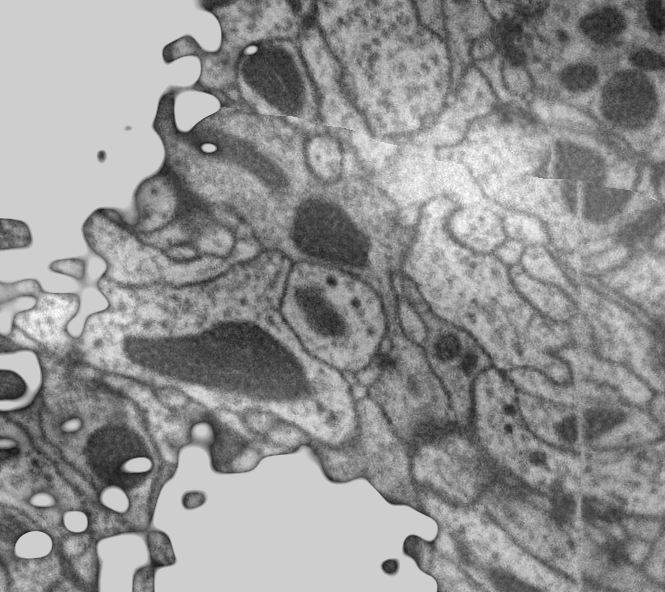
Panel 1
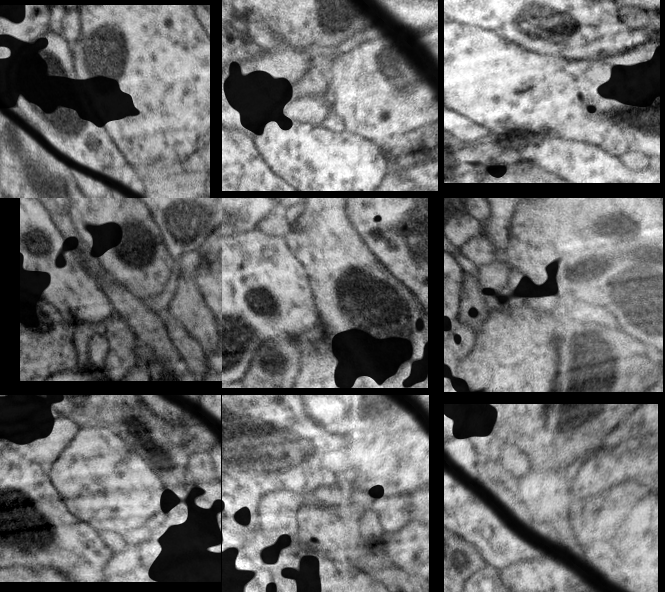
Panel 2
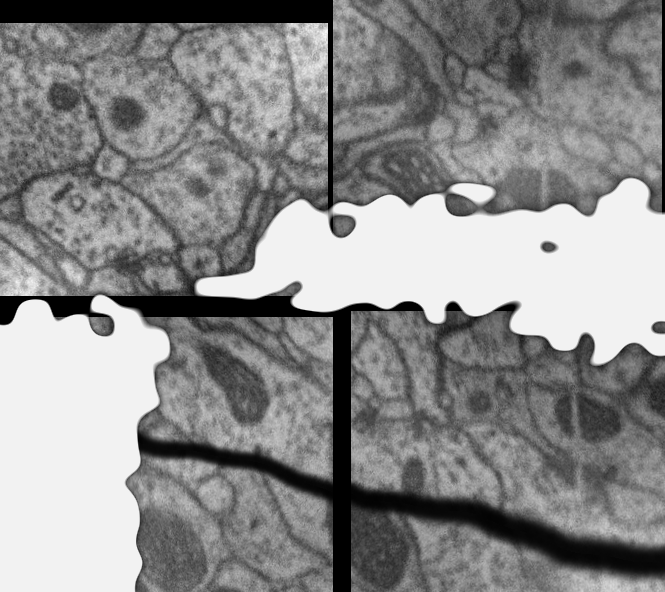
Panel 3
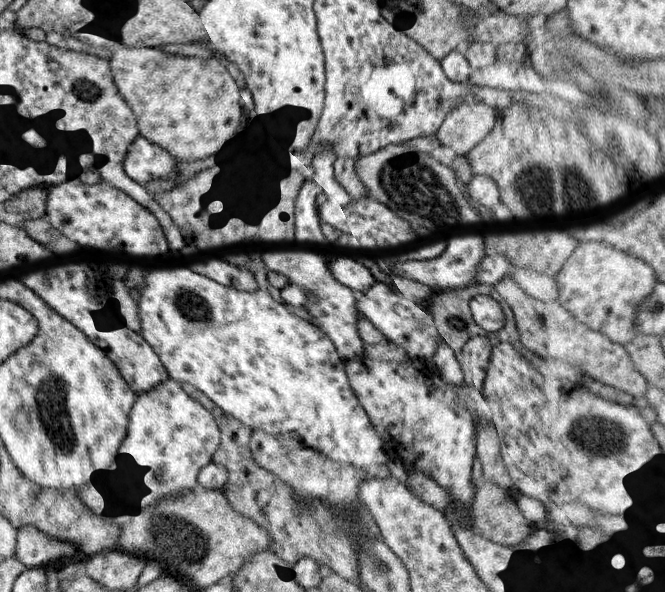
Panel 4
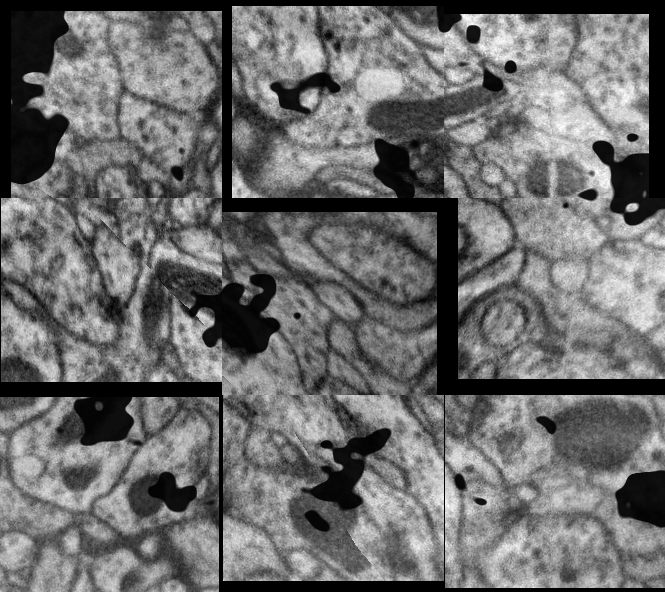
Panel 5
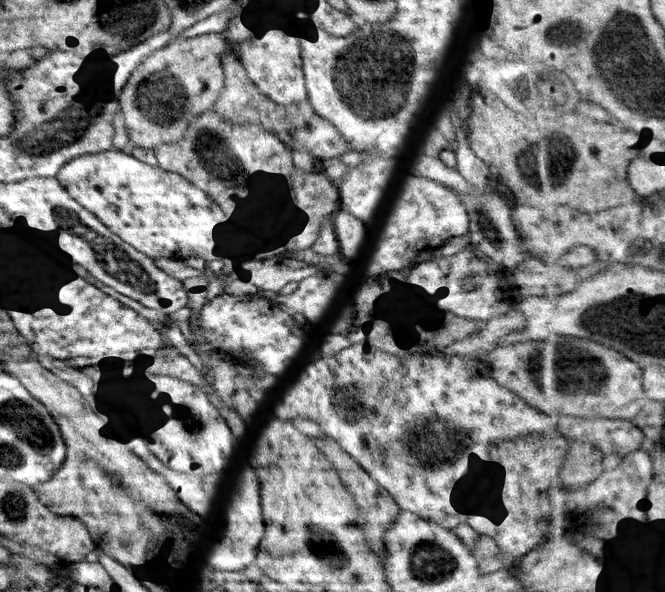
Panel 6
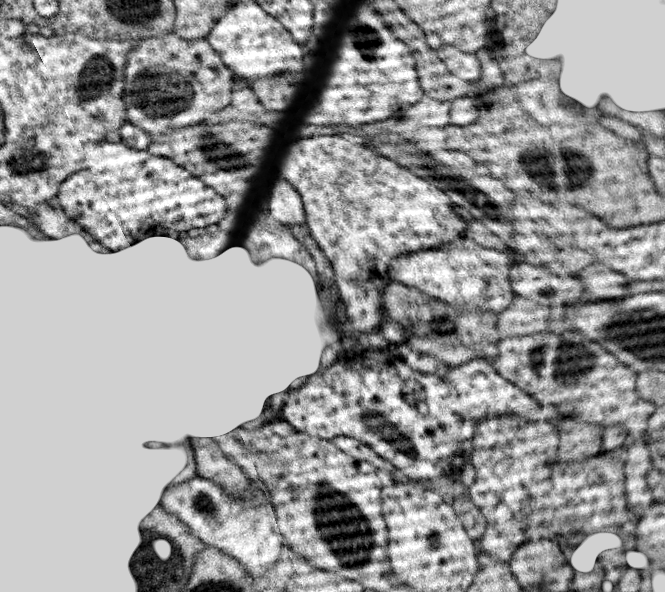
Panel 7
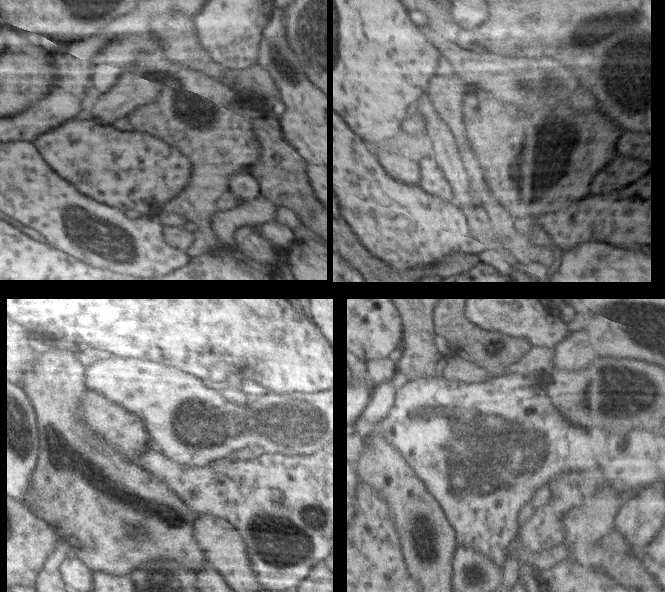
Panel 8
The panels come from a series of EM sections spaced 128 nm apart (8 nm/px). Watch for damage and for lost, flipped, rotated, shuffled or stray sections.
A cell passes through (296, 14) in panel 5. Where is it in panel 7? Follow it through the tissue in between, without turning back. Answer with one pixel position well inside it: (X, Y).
(256, 47)

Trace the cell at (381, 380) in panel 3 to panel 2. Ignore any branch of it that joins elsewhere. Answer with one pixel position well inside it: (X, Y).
(184, 219)

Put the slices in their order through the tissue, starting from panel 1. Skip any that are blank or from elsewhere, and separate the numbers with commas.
1, 2, 8, 6, 7, 3, 4, 5

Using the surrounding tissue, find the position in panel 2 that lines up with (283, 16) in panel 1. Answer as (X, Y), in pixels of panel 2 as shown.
(51, 18)

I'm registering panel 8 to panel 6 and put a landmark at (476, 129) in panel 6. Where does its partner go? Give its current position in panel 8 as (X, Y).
(468, 132)

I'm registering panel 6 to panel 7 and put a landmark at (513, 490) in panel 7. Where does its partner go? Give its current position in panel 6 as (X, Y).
(528, 494)

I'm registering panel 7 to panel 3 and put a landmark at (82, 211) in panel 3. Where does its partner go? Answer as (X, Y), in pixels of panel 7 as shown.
(112, 187)

